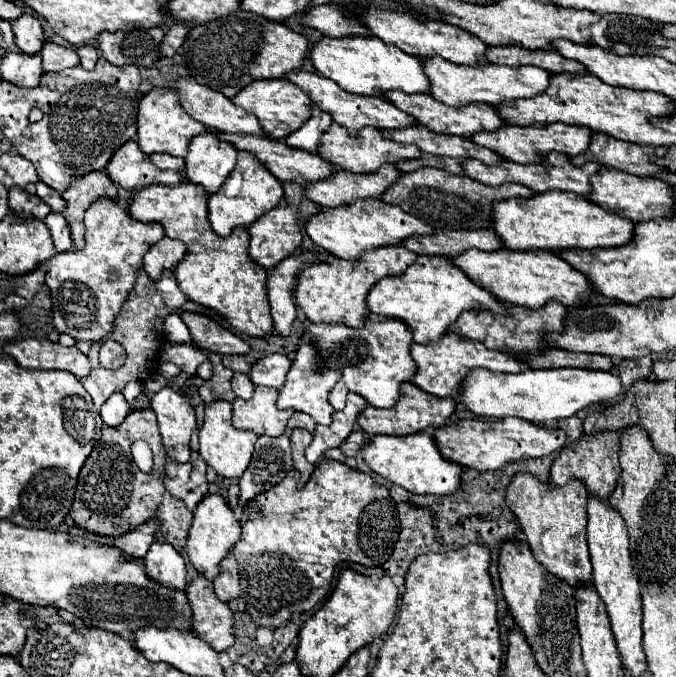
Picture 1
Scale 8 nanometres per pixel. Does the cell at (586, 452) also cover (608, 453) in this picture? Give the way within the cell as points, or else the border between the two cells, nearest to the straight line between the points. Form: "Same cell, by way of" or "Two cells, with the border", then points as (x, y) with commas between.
Same cell, by way of (588, 455)

